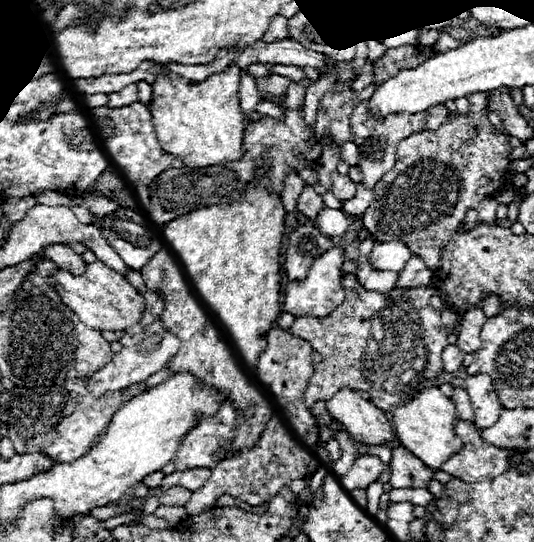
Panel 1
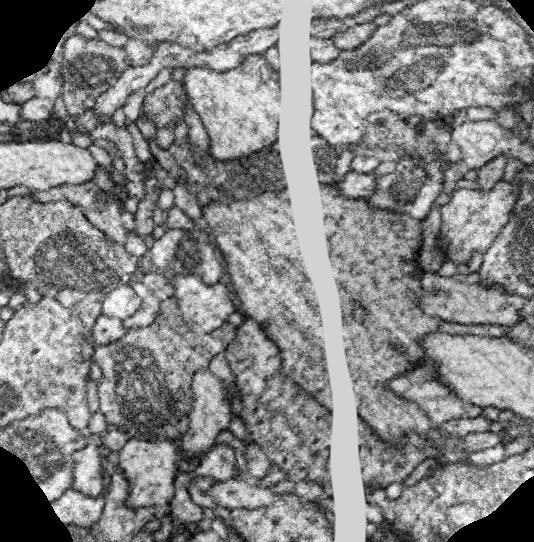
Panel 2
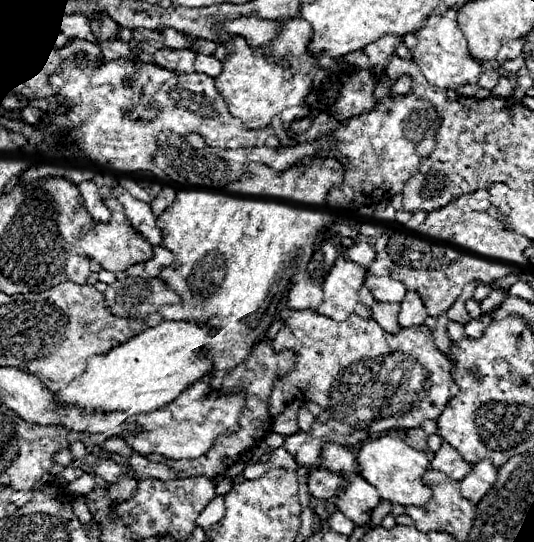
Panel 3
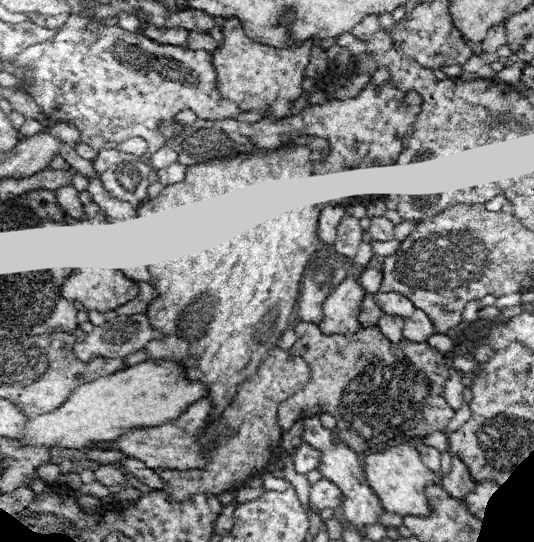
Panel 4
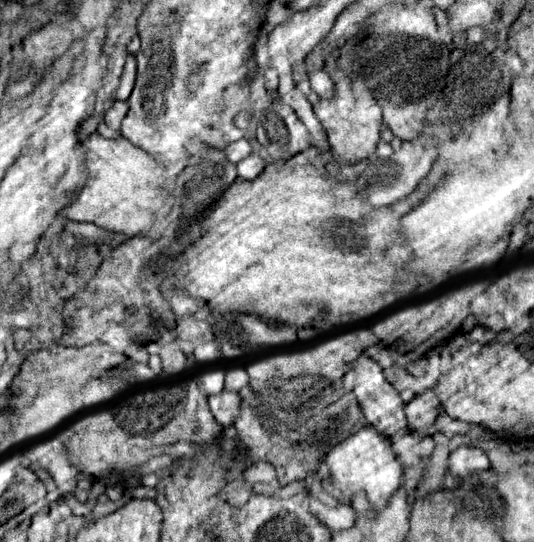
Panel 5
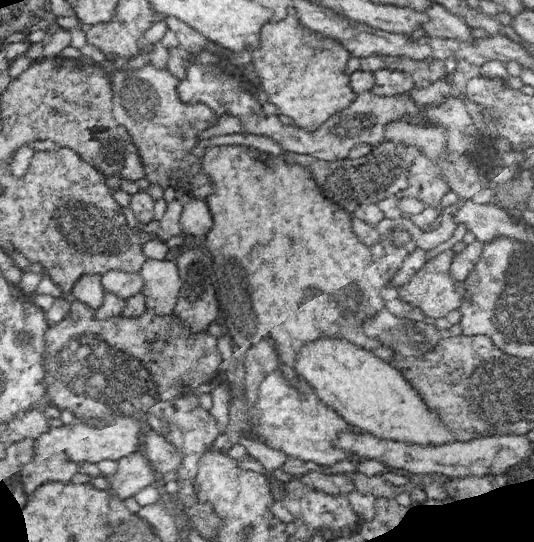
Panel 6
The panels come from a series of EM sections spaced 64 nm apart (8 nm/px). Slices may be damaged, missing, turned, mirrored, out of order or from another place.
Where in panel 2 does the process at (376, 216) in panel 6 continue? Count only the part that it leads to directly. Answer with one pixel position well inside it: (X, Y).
(360, 165)

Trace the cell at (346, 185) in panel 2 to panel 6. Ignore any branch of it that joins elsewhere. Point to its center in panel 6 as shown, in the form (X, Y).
(366, 234)

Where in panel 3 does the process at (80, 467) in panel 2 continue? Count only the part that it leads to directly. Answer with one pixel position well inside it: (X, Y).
(448, 461)

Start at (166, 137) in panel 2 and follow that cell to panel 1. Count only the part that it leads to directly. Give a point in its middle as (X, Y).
(265, 108)

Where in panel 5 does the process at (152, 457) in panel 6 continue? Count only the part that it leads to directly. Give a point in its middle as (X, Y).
(422, 414)

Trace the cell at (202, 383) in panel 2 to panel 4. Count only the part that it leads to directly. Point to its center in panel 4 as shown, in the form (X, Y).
(338, 463)

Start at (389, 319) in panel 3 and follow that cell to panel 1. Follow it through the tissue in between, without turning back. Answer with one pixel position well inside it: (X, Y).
(374, 280)

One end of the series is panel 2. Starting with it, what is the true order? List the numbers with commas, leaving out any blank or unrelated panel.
2, 1, 5, 4, 3, 6

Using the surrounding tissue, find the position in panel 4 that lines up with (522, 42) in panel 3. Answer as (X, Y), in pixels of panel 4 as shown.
(513, 25)

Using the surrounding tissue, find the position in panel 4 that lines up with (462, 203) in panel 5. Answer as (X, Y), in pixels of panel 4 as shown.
(94, 399)

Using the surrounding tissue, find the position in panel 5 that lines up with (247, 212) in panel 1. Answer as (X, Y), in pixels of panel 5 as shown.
(211, 259)

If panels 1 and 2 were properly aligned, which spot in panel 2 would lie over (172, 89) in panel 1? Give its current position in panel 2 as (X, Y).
(247, 65)

